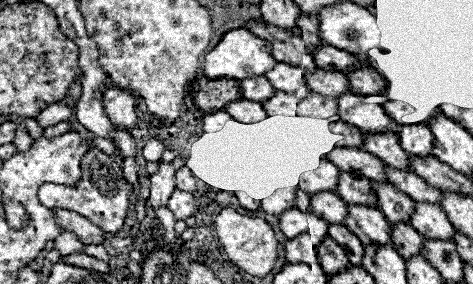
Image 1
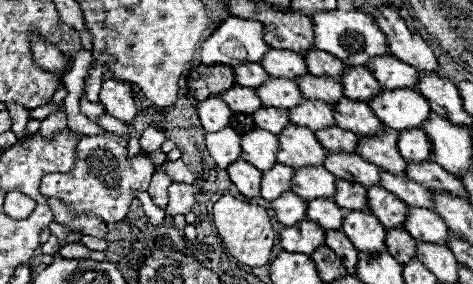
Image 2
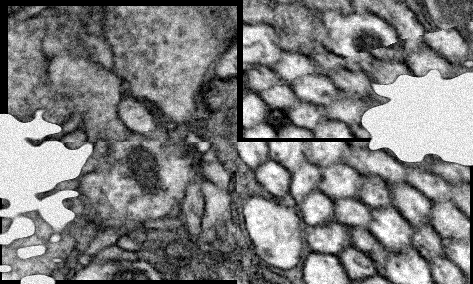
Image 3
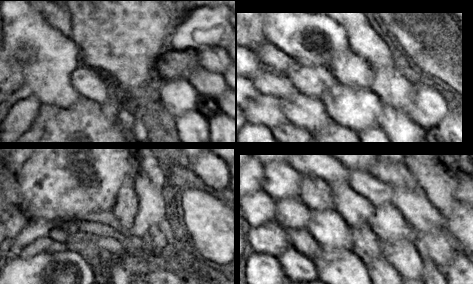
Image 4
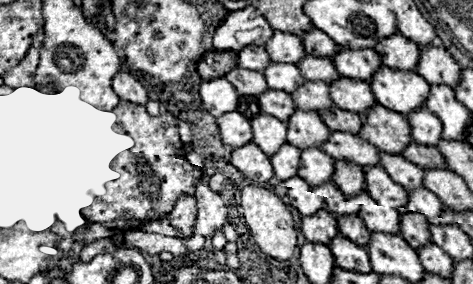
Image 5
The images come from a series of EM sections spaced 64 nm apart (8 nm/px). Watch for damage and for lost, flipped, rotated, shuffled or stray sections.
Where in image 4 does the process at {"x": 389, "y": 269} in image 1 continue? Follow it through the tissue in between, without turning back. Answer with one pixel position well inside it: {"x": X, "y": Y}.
{"x": 341, "y": 269}

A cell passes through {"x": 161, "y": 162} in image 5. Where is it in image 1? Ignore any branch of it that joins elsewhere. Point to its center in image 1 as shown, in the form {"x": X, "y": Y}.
{"x": 103, "y": 196}

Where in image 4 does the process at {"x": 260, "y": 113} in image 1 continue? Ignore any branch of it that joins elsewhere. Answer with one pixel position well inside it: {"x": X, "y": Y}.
{"x": 210, "y": 84}

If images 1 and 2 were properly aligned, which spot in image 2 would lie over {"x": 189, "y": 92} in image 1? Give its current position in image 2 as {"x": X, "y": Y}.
{"x": 188, "y": 81}

